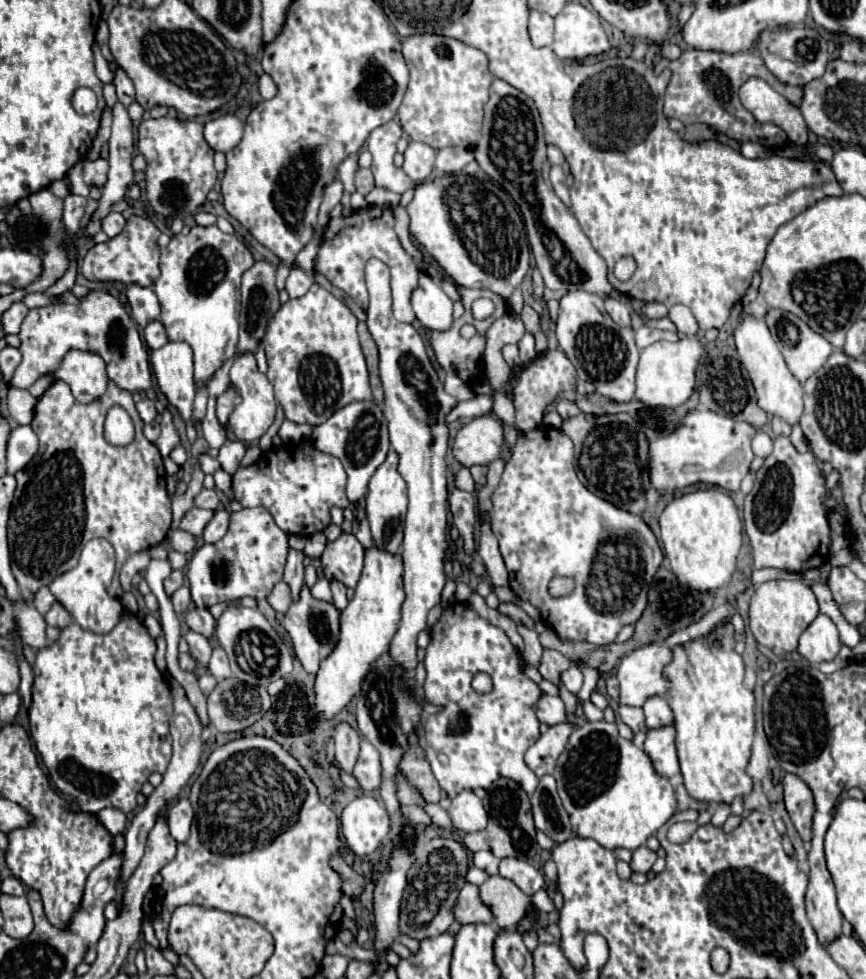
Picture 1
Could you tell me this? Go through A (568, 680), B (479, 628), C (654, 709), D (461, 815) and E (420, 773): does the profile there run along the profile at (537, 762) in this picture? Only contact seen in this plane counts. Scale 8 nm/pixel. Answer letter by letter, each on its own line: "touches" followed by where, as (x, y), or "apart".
A: apart
B: touches (525, 760)
C: apart
D: apart
E: apart

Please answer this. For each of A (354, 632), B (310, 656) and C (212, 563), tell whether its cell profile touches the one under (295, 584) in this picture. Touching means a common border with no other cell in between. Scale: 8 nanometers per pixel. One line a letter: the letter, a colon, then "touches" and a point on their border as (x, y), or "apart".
A: apart
B: touches (298, 595)
C: touches (284, 565)

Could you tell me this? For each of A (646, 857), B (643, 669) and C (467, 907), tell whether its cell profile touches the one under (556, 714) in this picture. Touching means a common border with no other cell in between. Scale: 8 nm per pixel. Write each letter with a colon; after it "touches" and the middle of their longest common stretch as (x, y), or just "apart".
A: apart
B: apart
C: apart

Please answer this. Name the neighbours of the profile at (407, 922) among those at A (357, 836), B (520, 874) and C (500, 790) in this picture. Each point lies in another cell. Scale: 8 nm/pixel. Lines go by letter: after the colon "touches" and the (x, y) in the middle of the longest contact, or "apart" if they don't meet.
A: apart
B: apart
C: touches (467, 846)

